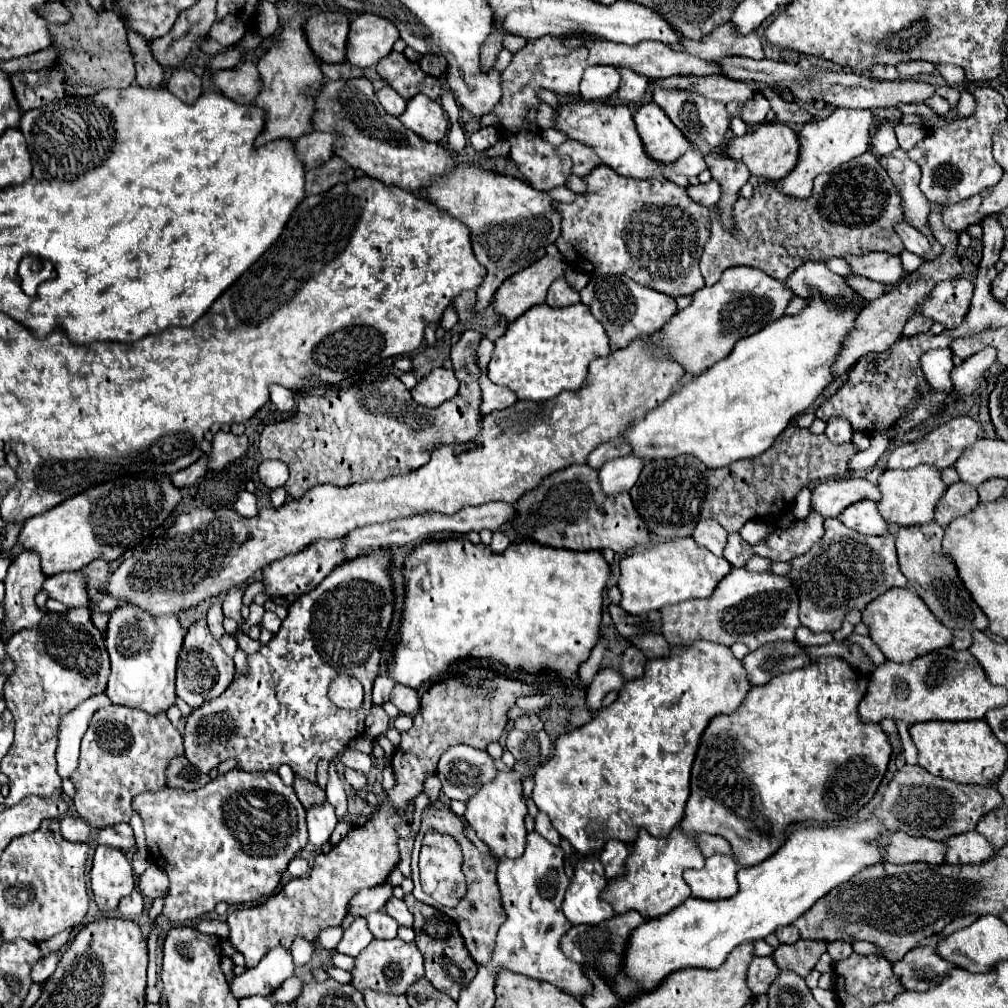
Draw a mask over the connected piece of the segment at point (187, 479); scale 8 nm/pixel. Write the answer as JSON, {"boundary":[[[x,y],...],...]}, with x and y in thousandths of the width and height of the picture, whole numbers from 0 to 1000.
{"boundary":[[[203,451],[197,455],[197,457],[193,457],[191,461],[188,461],[186,465],[180,465],[178,469],[174,469],[174,471],[170,471],[170,477],[176,481],[176,483],[188,483],[188,481],[191,481],[195,475],[199,475],[203,469],[207,467],[207,455],[203,455]]]}

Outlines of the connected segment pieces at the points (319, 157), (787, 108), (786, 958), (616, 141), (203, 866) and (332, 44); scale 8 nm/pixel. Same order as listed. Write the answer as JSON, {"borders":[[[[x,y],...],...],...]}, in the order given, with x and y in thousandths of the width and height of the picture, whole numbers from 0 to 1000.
{"borders":[[[[309,130],[293,140],[293,148],[297,148],[297,156],[305,168],[316,166],[326,156],[330,156],[332,140],[336,138],[334,130]]],[[[759,84],[759,86],[755,86],[755,90],[763,98],[765,108],[771,112],[771,120],[777,120],[777,122],[783,122],[783,124],[791,124],[791,122],[797,124],[797,122],[809,118],[801,110],[797,110],[789,100],[779,100],[769,88]]],[[[793,932],[791,936],[785,938],[773,938],[767,945],[767,951],[773,957],[773,961],[781,961],[791,965],[793,969],[801,969],[818,943],[820,943],[818,934]]],[[[576,98],[576,100],[561,102],[559,106],[553,108],[553,112],[555,112],[555,116],[553,116],[553,128],[555,130],[561,130],[566,138],[572,138],[580,144],[586,144],[592,150],[594,158],[618,176],[646,178],[650,174],[658,174],[662,166],[666,170],[670,170],[670,162],[658,164],[658,162],[652,162],[648,156],[642,156],[642,152],[638,148],[638,140],[630,128],[628,110],[622,104],[606,106],[606,104],[596,102],[596,100]]],[[[229,763],[195,785],[164,781],[158,785],[138,787],[132,795],[132,803],[142,813],[150,854],[168,868],[170,878],[164,890],[162,908],[172,916],[182,916],[209,906],[215,896],[237,900],[269,888],[279,876],[279,868],[287,854],[293,852],[305,836],[303,803],[291,787],[291,781],[281,779],[277,769],[269,765],[243,767]]],[[[316,13],[305,21],[303,27],[305,41],[311,53],[322,63],[342,63],[344,61],[344,35],[346,21],[340,13]]]]}

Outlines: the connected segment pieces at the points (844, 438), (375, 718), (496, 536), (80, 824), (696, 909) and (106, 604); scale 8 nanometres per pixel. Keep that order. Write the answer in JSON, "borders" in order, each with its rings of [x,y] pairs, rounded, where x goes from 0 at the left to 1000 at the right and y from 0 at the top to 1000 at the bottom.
{"borders":[[[[826,414],[820,418],[820,426],[818,432],[826,438],[826,439],[844,439],[846,438],[846,426],[844,420],[834,416],[834,414]]],[[[370,699],[368,701],[368,707],[364,709],[364,729],[368,729],[368,731],[376,731],[378,727],[382,727],[384,725],[384,721],[386,721],[386,711],[384,711],[384,707],[380,705],[380,701],[378,699]]],[[[491,527],[491,529],[489,529],[489,537],[487,537],[487,541],[485,541],[485,543],[487,543],[487,547],[489,547],[489,549],[499,549],[499,547],[505,543],[505,539],[507,539],[507,537],[505,537],[505,533],[503,533],[503,531],[499,531],[499,529]]],[[[64,809],[59,813],[59,820],[61,820],[61,828],[66,834],[86,834],[90,830],[90,820],[86,818],[86,814],[82,814],[80,811],[74,809]]],[[[866,807],[858,814],[850,814],[840,820],[793,820],[789,822],[777,840],[767,846],[763,852],[733,862],[733,886],[725,892],[717,894],[699,894],[684,890],[680,896],[670,900],[658,910],[646,912],[634,922],[628,924],[626,934],[622,938],[620,949],[620,965],[628,969],[638,983],[650,981],[664,965],[680,959],[699,959],[699,961],[711,961],[717,957],[721,947],[737,934],[751,934],[759,932],[763,926],[767,926],[775,918],[785,918],[789,912],[793,912],[809,894],[818,890],[824,882],[828,882],[834,876],[840,876],[848,866],[854,862],[864,860],[864,856],[874,856],[876,846],[880,842],[880,820],[876,818],[876,813],[868,811]]],[[[102,588],[101,589],[101,594],[95,599],[95,601],[90,603],[90,608],[93,608],[94,606],[100,606],[105,609],[110,608],[113,604],[116,603],[118,597],[111,591]]]]}

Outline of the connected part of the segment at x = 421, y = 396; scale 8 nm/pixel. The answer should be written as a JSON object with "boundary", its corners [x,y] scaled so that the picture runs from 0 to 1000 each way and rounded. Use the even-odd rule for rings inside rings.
{"boundary":[[[430,366],[424,374],[408,386],[410,396],[422,404],[436,404],[438,400],[449,396],[455,388],[455,378],[447,366]]]}

